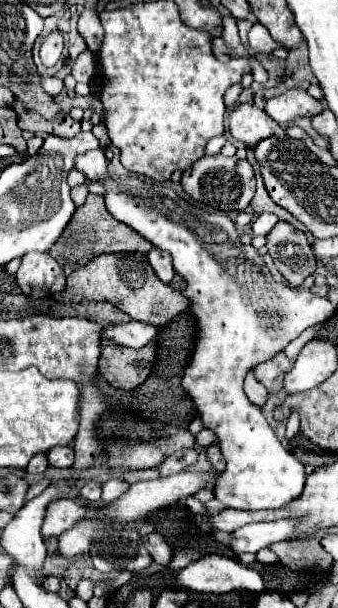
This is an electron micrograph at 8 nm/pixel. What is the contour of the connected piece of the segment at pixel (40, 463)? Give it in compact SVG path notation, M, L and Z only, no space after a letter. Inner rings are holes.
M37 454L37 456L33 456L31 462L27 464L27 472L29 472L29 474L43 474L47 468L49 468L49 464L47 464L45 454Z

